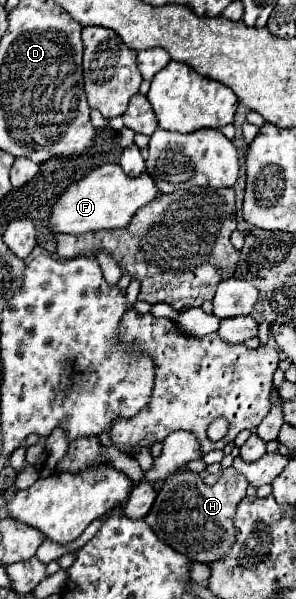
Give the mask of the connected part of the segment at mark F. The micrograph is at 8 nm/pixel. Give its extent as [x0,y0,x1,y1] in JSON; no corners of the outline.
[49,165,159,233]

